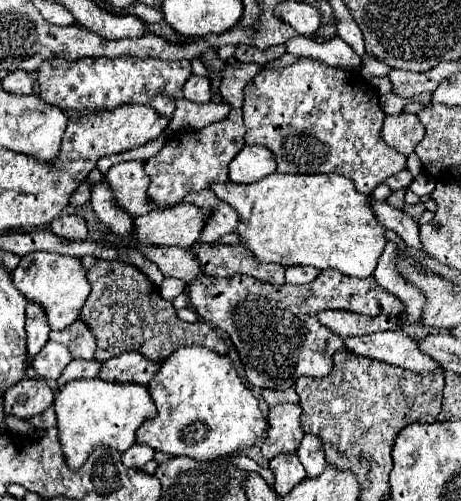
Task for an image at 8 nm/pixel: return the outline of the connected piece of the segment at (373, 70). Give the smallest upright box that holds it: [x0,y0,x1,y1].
[362,55,392,77]

